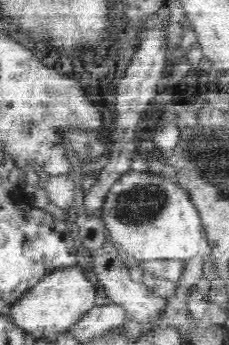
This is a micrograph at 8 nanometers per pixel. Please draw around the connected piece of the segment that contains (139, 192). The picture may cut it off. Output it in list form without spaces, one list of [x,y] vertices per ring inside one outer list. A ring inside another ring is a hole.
[[[128,173],[114,182],[104,195],[101,217],[108,243],[124,252],[129,259],[185,260],[206,249],[199,211],[176,179],[164,179],[155,173]]]

